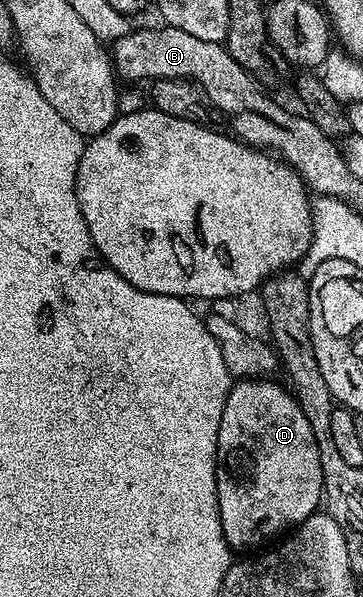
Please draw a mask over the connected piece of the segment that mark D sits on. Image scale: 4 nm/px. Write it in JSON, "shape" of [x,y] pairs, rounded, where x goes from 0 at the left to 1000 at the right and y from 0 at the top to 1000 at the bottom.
{"shape":[[[755,635],[647,637],[617,675],[617,695],[606,695],[595,822],[617,903],[645,923],[689,920],[697,913],[730,915],[741,899],[763,901],[879,858],[893,839],[871,729],[860,729],[860,715],[837,702],[818,665],[780,645],[763,645]]]}

